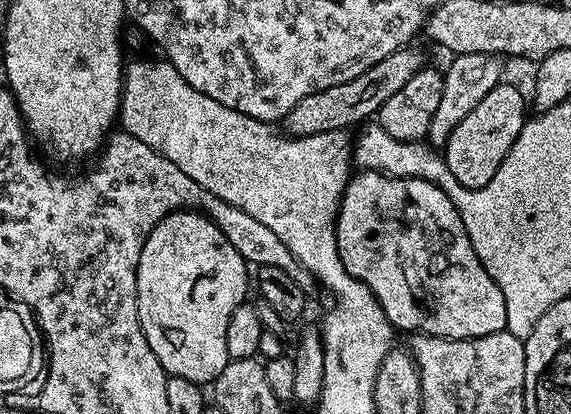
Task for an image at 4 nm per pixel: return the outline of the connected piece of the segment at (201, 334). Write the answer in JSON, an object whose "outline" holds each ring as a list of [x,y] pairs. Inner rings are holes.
{"outline":[[[196,209],[175,211],[163,221],[159,221],[159,225],[155,225],[155,229],[150,233],[143,245],[143,253],[139,253],[139,265],[137,266],[137,316],[141,322],[143,333],[147,337],[147,345],[151,345],[151,353],[155,353],[155,357],[159,357],[159,365],[165,370],[166,376],[187,377],[187,381],[209,385],[219,377],[219,373],[223,373],[223,369],[230,361],[227,353],[227,325],[231,322],[231,313],[235,313],[235,309],[239,309],[239,305],[246,302],[248,295],[245,294],[248,291],[251,291],[251,271],[246,264],[245,258],[241,256],[239,249],[235,249],[235,245],[231,245],[231,241],[227,241],[227,237],[223,237],[221,230],[211,222],[207,215],[202,215]]]}

